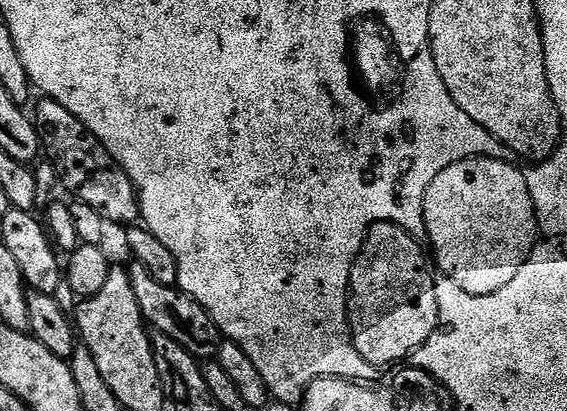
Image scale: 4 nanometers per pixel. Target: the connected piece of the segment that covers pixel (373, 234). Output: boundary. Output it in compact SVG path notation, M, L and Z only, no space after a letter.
M376 221L367 227L361 250L352 268L349 284L349 331L352 342L365 365L376 368L404 361L429 340L440 320L436 290L436 276L427 251L419 242L395 221Z

